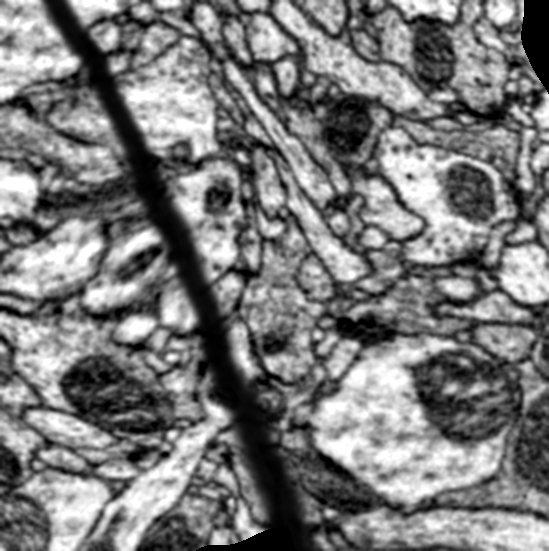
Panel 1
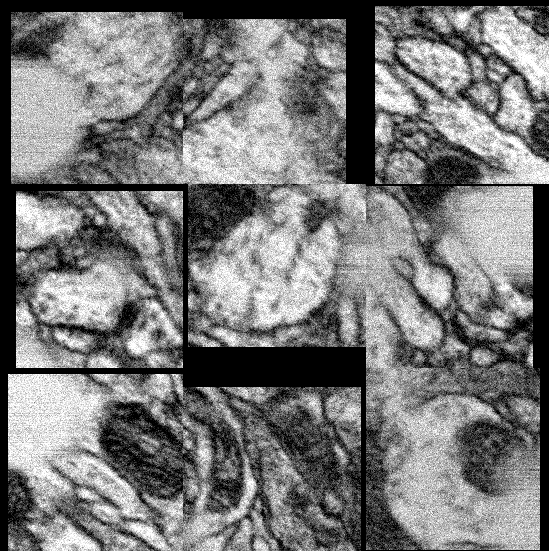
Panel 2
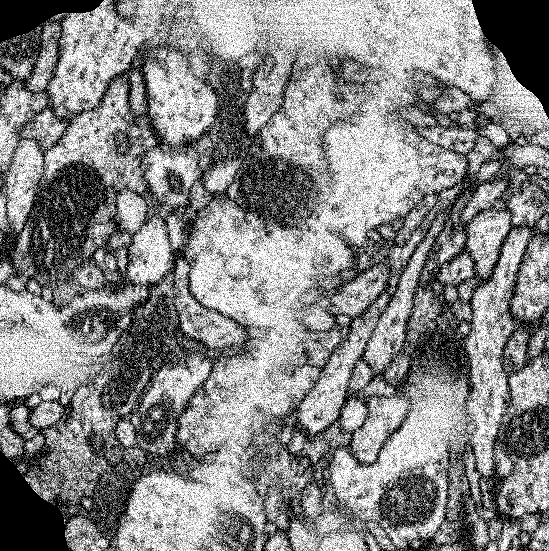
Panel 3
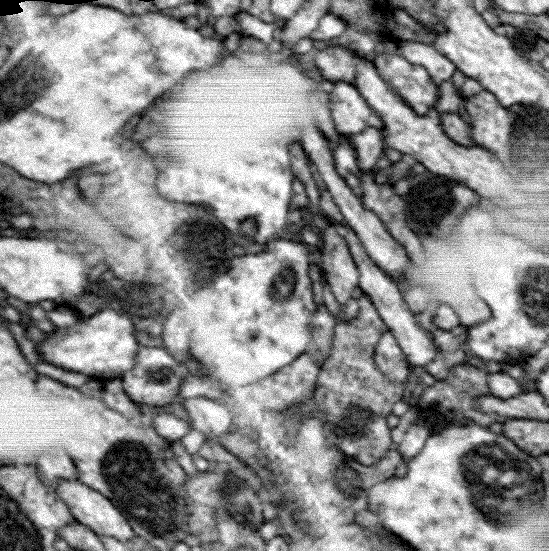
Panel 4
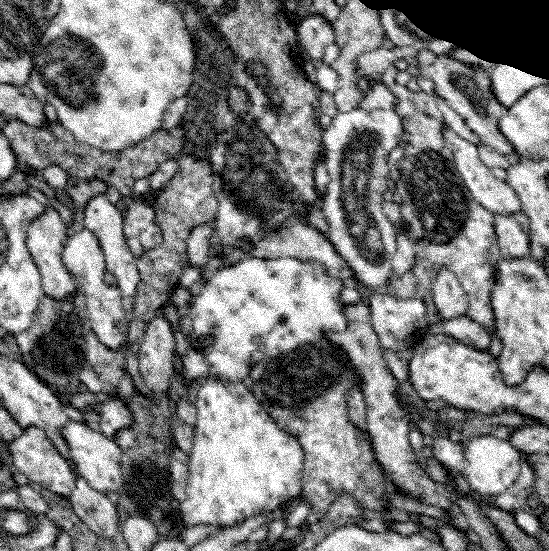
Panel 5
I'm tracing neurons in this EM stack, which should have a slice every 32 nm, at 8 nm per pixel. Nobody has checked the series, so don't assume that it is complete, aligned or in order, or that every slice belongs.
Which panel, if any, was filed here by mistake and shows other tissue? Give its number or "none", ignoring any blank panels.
none

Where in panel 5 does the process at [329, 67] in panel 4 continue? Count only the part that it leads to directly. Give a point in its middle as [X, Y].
[95, 509]

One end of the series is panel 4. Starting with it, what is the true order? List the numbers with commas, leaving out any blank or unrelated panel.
4, 1, 3, 2, 5

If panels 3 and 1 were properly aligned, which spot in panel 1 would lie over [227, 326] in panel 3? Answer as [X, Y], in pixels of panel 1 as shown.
[220, 286]

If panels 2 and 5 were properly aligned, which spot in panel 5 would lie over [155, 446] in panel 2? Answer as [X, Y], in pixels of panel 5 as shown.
[431, 199]

